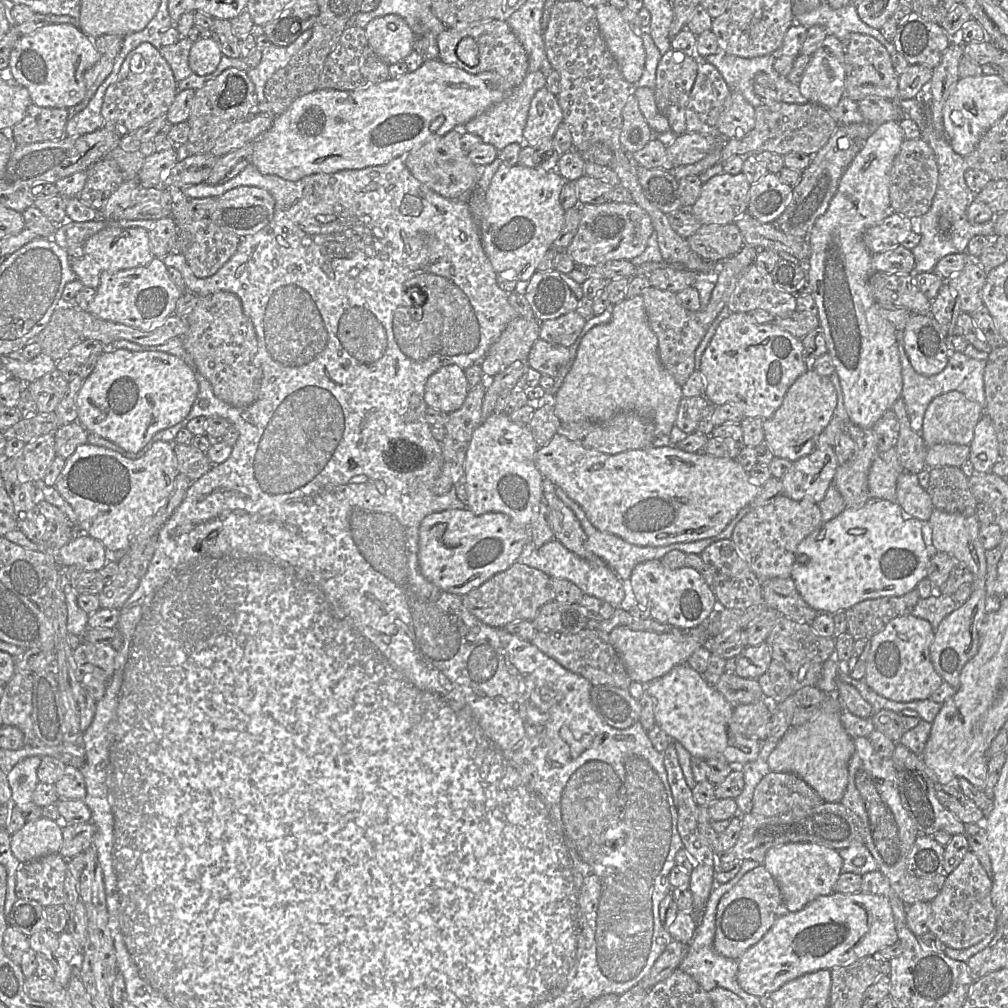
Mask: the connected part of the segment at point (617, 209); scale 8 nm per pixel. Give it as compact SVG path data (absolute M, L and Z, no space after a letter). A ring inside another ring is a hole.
M636 203L583 204L578 231L566 249L577 265L596 266L613 260L630 260L641 255L653 231L649 214Z

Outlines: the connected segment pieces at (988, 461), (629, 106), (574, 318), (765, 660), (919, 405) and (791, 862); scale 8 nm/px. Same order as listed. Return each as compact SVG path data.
M984 414L975 426L974 437L969 447L969 460L975 472L992 473L991 469L1000 459L1000 455L995 429L987 414Z
M631 96L622 111L622 129L620 141L626 152L634 154L645 147L645 145L656 134L652 131L642 112L635 96Z
M576 311L540 323L539 338L549 343L570 347L578 338L586 319Z
M767 643L748 646L737 656L735 674L745 679L758 679L767 671L772 661Z
M897 330L896 338L902 368L902 398L906 405L910 428L913 431L921 435L923 419L927 407L935 397L941 394L950 391L959 391L981 406L984 407L986 405L986 396L984 389L984 370L986 361L973 359L962 352L954 350L954 352L951 353L946 367L940 373L931 376L921 375L914 370L905 351L904 330Z
M787 843L770 848L763 866L778 883L785 906L789 912L797 912L820 896L834 892L834 885L842 873L843 859L838 850L815 843Z

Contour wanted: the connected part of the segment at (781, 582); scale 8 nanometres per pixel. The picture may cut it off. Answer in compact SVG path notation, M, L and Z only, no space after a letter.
M771 578L761 582L763 603L797 623L811 624L819 614L797 591L791 578Z

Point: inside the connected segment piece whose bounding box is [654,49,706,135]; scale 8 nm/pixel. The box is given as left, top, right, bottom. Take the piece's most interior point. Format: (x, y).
(676, 72)

